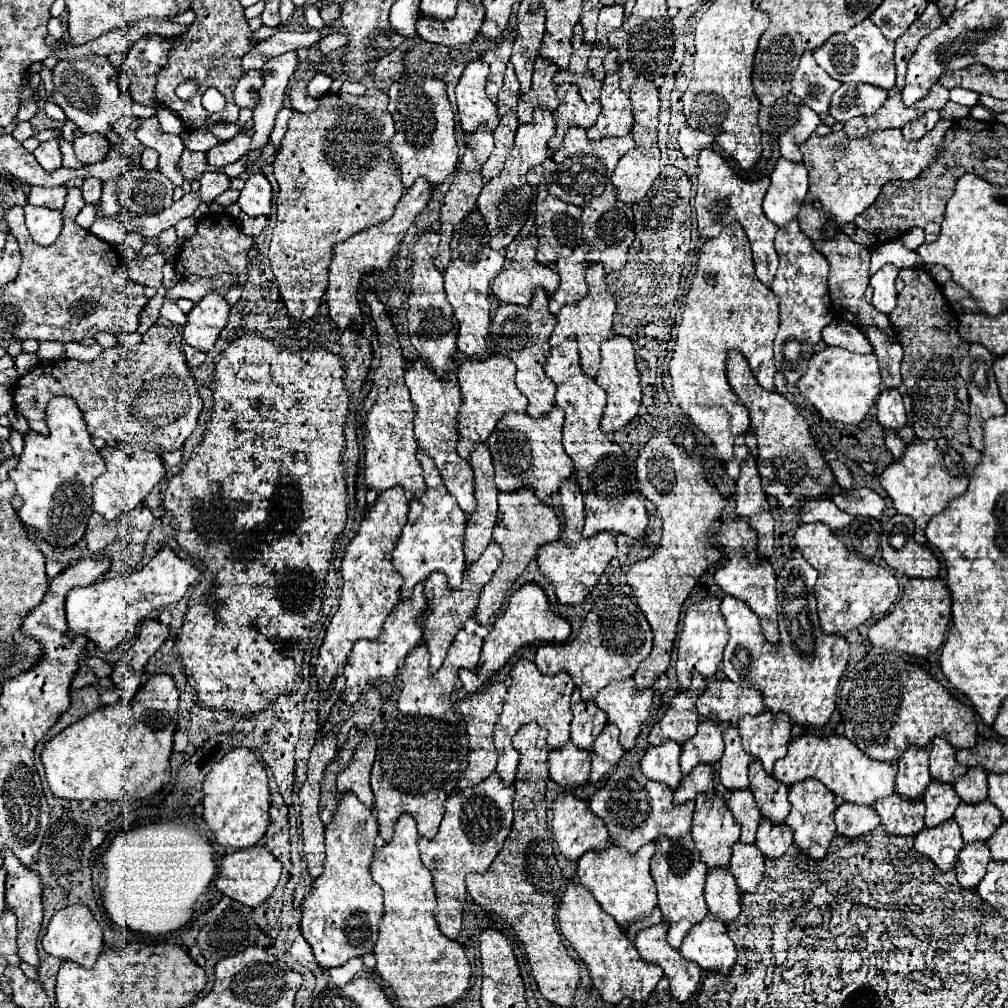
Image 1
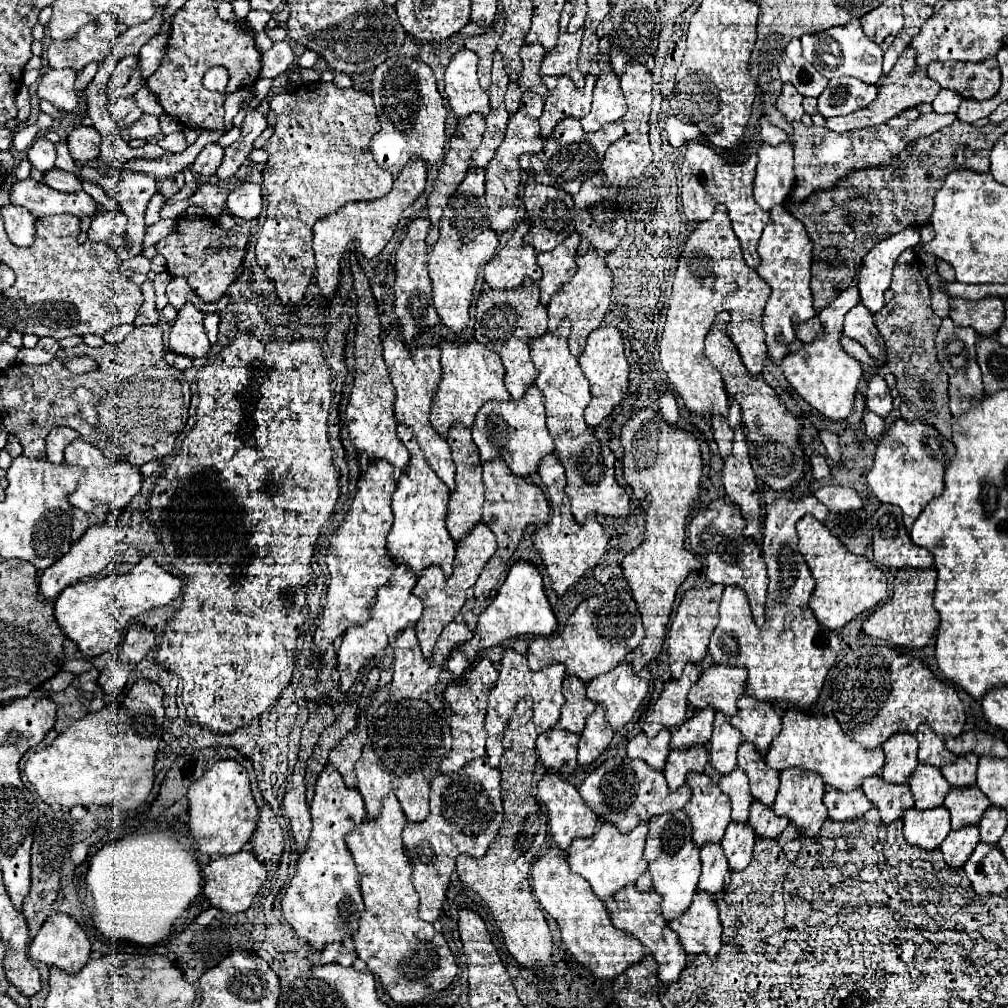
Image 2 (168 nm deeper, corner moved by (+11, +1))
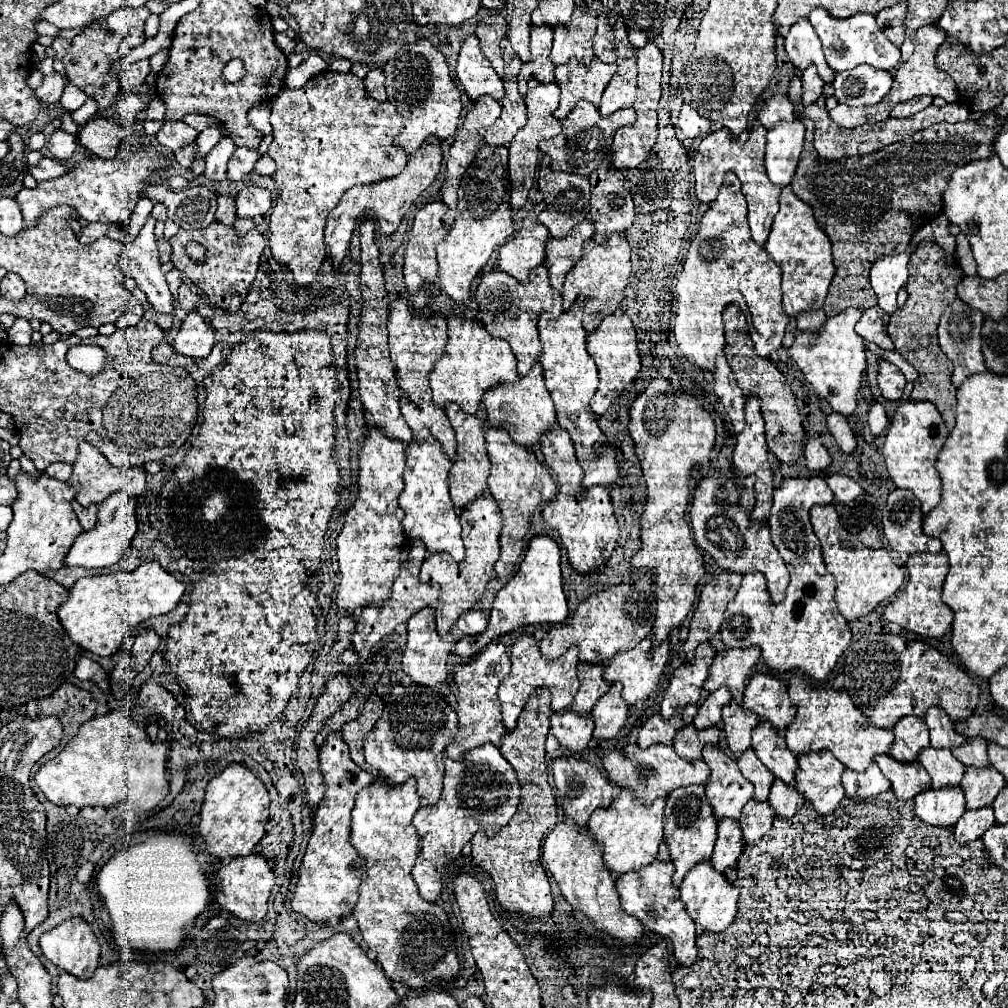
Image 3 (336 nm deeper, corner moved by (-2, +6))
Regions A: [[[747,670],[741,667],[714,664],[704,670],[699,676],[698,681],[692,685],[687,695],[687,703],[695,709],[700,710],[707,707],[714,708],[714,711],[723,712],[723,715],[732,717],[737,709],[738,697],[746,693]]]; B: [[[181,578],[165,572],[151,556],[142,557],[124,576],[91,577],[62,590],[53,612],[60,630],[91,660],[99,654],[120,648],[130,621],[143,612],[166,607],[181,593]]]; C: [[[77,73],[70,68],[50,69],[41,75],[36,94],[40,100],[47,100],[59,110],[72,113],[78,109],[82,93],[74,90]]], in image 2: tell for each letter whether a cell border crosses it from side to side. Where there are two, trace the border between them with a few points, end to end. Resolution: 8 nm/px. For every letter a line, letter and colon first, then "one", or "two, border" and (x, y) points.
A: one
B: one
C: one

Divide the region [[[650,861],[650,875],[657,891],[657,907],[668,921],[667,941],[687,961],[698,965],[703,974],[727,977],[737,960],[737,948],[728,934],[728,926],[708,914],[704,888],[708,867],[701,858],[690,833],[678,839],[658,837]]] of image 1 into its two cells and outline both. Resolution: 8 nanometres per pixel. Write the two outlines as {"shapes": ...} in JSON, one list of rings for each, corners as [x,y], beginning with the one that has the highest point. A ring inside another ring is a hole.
{"shapes":[[[[690,833],[678,839],[658,837],[655,841],[655,854],[650,861],[650,875],[657,891],[657,907],[663,919],[668,921],[667,941],[669,946],[680,952],[682,941],[693,925],[699,924],[708,914],[704,899],[704,888],[708,867],[701,858]]],[[[707,914],[699,924],[693,925],[689,933],[685,935],[680,954],[687,961],[698,965],[703,974],[721,974],[723,977],[727,977],[731,973],[738,955],[737,948],[729,937],[728,926],[716,919],[716,917],[712,917],[711,914]]]]}

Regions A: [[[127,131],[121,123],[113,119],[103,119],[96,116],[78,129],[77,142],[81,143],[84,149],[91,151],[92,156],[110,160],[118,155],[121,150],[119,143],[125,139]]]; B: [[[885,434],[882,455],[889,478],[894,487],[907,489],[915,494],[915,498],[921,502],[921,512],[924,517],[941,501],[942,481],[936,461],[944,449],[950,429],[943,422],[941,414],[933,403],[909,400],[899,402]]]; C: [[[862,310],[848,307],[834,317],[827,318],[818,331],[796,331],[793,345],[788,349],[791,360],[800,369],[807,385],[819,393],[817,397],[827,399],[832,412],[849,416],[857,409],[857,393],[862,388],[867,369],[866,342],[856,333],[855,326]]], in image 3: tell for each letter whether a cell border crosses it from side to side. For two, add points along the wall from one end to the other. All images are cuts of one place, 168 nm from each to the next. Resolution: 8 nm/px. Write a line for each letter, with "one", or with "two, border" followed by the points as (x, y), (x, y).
A: one
B: one
C: one

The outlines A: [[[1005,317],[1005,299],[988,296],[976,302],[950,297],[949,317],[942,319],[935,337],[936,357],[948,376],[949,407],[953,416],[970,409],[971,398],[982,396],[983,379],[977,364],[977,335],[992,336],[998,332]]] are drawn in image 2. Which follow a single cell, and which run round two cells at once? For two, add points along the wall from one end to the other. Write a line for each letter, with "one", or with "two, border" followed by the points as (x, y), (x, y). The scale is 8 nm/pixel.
A: two, border (949, 316), (958, 325), (970, 326), (977, 334)

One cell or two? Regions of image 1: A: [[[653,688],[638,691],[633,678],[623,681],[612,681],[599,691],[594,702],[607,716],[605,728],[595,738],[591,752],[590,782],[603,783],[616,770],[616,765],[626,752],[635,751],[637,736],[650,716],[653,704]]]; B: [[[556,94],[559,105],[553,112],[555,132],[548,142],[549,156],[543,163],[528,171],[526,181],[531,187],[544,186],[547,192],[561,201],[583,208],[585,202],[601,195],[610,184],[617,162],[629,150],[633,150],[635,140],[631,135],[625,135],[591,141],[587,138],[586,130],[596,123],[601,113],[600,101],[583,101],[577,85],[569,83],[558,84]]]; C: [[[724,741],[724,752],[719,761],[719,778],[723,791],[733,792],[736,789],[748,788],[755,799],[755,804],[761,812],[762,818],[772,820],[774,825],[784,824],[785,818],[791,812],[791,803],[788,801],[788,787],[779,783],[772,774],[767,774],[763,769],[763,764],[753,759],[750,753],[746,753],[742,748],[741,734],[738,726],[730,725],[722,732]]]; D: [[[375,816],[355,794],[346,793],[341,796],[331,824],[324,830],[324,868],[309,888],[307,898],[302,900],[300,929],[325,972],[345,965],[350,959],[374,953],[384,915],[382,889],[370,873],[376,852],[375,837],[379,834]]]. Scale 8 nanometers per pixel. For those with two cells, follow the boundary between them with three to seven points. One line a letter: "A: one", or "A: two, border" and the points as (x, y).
A: two, border (608, 722), (618, 729), (617, 740), (619, 745), (626, 751)
B: two, border (585, 130), (580, 126), (573, 126), (564, 135), (558, 147), (549, 153)
C: two, border (753, 759), (747, 768), (748, 787)
D: one

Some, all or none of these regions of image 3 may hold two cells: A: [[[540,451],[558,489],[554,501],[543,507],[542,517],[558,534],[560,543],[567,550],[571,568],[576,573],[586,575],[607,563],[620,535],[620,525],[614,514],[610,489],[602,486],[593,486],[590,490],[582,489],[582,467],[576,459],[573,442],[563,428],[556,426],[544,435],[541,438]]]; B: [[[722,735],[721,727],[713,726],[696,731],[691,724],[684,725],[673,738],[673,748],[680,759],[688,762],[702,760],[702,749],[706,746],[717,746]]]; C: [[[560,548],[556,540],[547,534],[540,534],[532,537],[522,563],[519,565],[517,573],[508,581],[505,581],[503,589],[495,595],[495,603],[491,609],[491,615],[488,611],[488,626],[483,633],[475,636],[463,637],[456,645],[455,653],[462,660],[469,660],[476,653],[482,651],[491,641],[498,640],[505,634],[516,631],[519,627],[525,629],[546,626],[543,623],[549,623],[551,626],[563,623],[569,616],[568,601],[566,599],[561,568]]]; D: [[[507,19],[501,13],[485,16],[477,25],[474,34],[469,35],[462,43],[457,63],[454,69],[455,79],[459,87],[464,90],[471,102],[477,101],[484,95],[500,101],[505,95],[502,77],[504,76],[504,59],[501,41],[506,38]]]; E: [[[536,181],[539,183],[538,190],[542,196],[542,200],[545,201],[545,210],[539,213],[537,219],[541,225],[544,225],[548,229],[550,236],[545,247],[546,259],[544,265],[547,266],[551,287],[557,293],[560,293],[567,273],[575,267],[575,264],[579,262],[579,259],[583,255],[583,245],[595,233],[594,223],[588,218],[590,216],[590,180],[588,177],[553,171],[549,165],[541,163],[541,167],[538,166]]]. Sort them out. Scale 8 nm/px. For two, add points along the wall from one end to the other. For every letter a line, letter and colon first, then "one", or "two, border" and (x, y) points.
A: one
B: one
C: one
D: two, border (474, 33), (478, 39), (480, 50), (501, 78)
E: two, border (587, 218), (579, 222), (565, 236), (550, 238)

